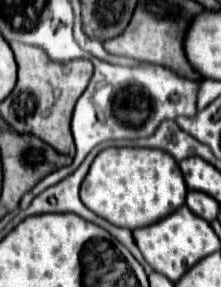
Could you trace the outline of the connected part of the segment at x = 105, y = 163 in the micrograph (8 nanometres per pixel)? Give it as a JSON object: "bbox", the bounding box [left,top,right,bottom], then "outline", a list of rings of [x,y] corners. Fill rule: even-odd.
{"bbox":[80,148,188,230],"outline":[[[106,148],[102,150],[80,188],[80,198],[84,204],[98,216],[108,222],[136,230],[140,226],[148,226],[178,210],[184,204],[188,188],[184,186],[184,178],[176,160],[159,149],[149,148]]]}

